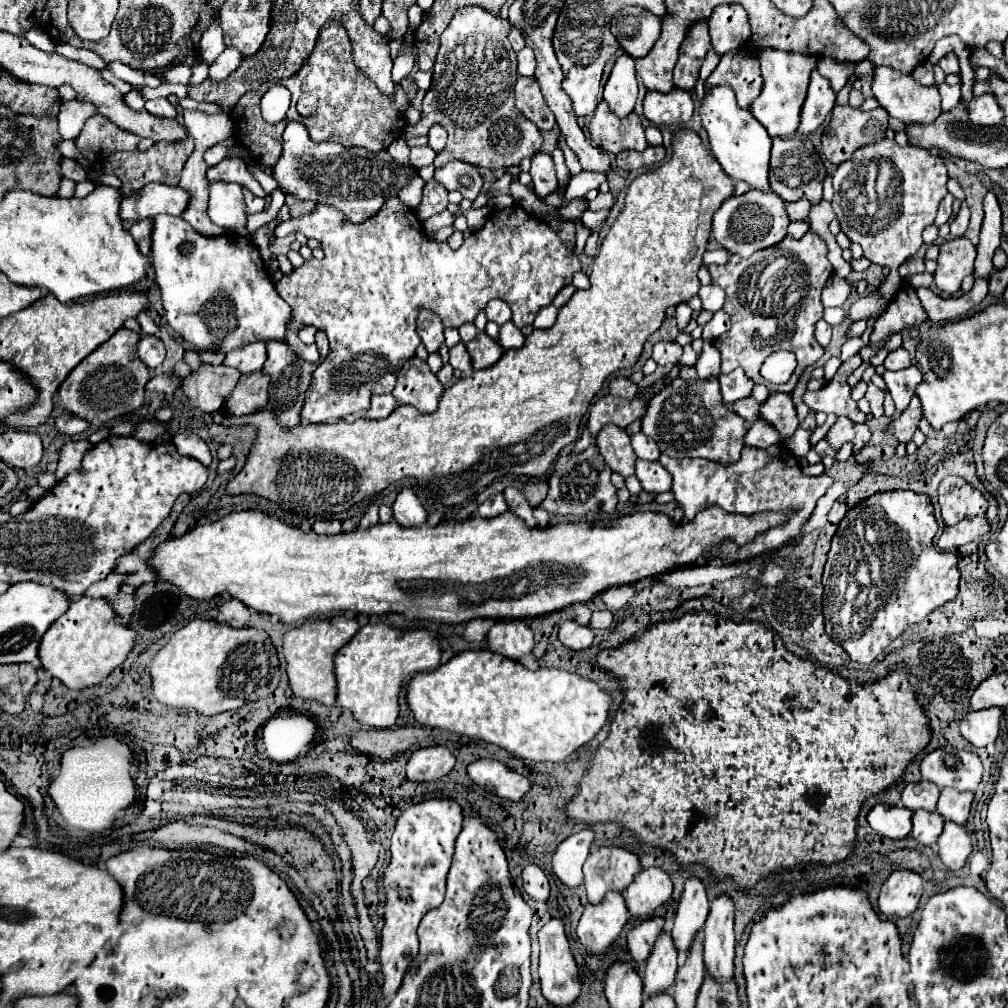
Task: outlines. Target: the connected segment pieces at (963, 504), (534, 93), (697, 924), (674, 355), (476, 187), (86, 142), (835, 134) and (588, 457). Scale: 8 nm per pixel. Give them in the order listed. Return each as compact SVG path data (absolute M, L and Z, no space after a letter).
M957 475L945 477L937 493L945 525L955 525L965 517L985 515L987 511L987 499L983 493Z
M519 77L515 85L515 99L517 99L517 109L533 121L539 131L551 129L555 125L555 117L551 109L547 109L547 103L543 101L539 83L533 77Z
M691 875L685 881L685 889L681 893L679 907L677 907L675 925L671 931L673 941L679 951L689 949L691 941L701 931L703 921L707 919L707 913L709 913L709 899L707 899L705 885L699 877Z
M661 341L653 347L653 359L657 365L675 365L683 353L683 347L671 341Z
M451 161L441 169L435 169L435 179L445 185L447 191L459 191L465 199L475 199L481 193L483 177L475 165L465 161Z
M103 115L91 117L83 127L83 133L75 139L77 147L87 159L103 159L117 151L135 151L141 137L119 129Z
M835 105L831 111L831 121L823 133L823 153L833 165L841 165L859 147L881 141L885 137L885 131L887 131L887 111L883 111L881 107L877 107L873 111L861 111L861 109L855 109L851 105L845 105L845 107Z
M589 445L581 453L563 455L555 463L555 471L549 477L549 495L541 503L543 509L557 515L577 515L583 517L589 511L599 513L613 513L617 507L617 489L611 483L611 469L605 465L605 459L601 457L597 445Z

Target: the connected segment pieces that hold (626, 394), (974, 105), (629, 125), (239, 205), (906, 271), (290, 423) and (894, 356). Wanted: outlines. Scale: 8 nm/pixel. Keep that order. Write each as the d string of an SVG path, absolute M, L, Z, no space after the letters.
M615 377L615 379L611 379L611 383L609 383L609 391L611 391L611 395L615 395L615 397L631 399L631 397L635 397L635 395L639 393L639 387L637 387L631 379L627 379L627 377Z
M983 93L971 99L969 117L975 125L999 125L1003 121L1003 109L991 93Z
M601 101L589 121L589 139L595 147L607 153L621 153L621 151L643 151L647 147L647 139L643 133L643 125L635 113L625 119L615 117L605 101Z
M215 181L209 185L209 209L207 215L219 227L233 227L235 233L247 235L245 229L245 201L239 183Z
M921 257L909 259L909 261L905 261L905 263L899 267L901 277L907 277L907 275L911 275L911 273L923 273L923 271L925 271L925 259L921 259Z
M317 331L315 335L315 345L319 349L321 359L311 363L311 361L303 361L297 357L297 353L285 343L285 341L267 341L267 361L263 367L263 373L271 375L271 385L269 385L269 409L279 417L283 427L295 427L301 421L301 407L303 407L303 397L305 391L311 383L311 375L317 369L317 365L327 357L329 353L329 341L327 335L323 331Z
M903 347L891 351L889 357L885 359L885 369L891 369L891 371L905 369L905 367L909 367L909 365L911 365L911 357L909 357L909 353L907 353Z

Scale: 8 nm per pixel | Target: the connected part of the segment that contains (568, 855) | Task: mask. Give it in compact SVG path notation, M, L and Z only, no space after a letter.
M583 829L565 841L559 843L555 855L553 855L553 873L561 879L567 887L577 887L583 881L583 863L589 855L591 841L595 837L595 831Z

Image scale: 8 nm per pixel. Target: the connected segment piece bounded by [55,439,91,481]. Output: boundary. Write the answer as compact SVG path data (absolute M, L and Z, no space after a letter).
M83 439L83 441L71 441L65 443L61 449L61 457L59 457L59 465L57 465L57 481L61 481L65 475L69 475L71 471L77 471L77 467L81 467L81 459L83 453L87 453L91 449L91 445Z

